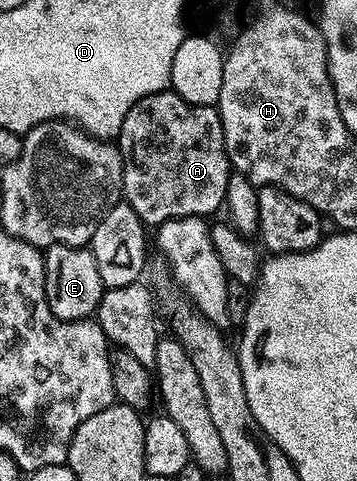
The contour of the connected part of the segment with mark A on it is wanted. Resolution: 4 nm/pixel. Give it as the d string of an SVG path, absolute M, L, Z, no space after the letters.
M174 91L143 97L125 115L117 144L123 156L122 200L137 211L144 226L158 227L178 217L206 218L207 213L226 202L227 184L233 170L227 158L221 115L215 105L190 105Z

